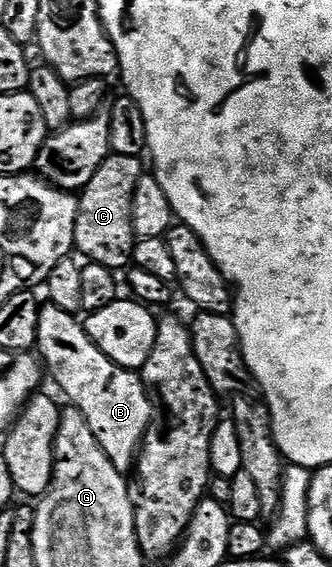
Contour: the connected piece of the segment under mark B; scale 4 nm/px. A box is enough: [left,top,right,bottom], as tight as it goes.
[36,302,156,474]

